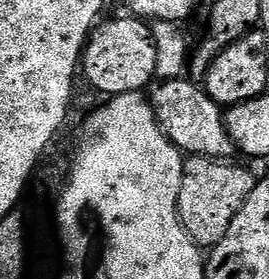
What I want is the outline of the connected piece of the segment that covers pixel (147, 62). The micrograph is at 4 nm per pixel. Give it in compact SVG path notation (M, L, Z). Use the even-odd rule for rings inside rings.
M125 17L114 18L111 22L103 21L95 26L82 52L81 77L82 74L86 77L92 89L106 94L102 96L145 91L155 81L158 72L158 49L154 43L153 29L141 18Z

